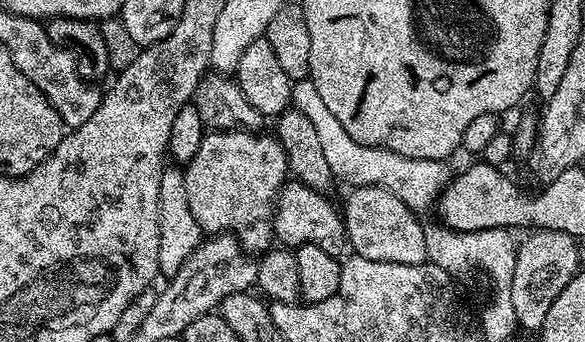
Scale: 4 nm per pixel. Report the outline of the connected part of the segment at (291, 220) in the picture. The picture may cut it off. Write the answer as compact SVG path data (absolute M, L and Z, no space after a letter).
M300 180L284 183L273 205L273 236L280 245L299 249L303 244L321 246L325 254L342 257L348 251L348 236L342 211L327 201L322 192L305 186Z

